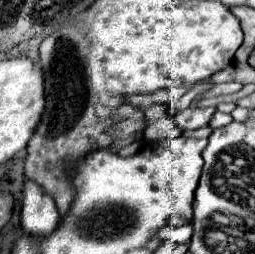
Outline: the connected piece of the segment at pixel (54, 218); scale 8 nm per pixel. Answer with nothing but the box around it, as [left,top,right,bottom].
[21,180,59,236]

